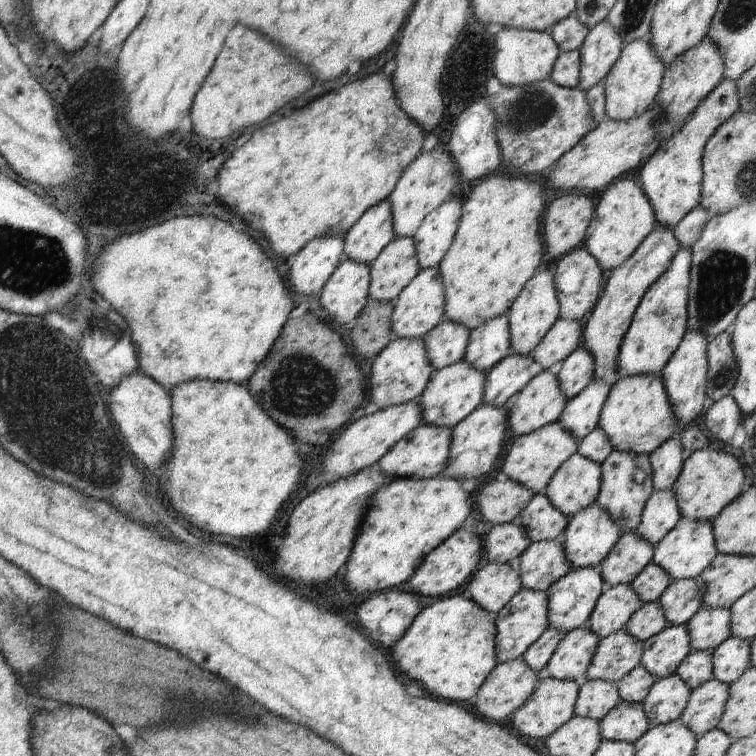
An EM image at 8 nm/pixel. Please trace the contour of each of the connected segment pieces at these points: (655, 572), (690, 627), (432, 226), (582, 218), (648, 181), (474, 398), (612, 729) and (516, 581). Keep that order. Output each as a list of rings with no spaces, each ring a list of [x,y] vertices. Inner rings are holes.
[[[650,563],[634,577],[630,586],[643,603],[651,603],[659,600],[671,582],[671,578],[663,568]]]
[[[704,606],[687,622],[686,628],[692,651],[711,651],[730,637],[729,609]]]
[[[450,198],[424,217],[413,236],[421,269],[437,267],[448,252],[462,216],[461,206],[458,199]]]
[[[564,194],[545,207],[542,216],[545,252],[550,258],[563,257],[583,245],[595,218],[592,200]]]
[[[722,80],[716,88],[709,92],[703,101],[695,108],[691,117],[684,126],[676,131],[668,140],[662,140],[658,150],[648,158],[648,161],[640,170],[640,182],[642,190],[651,202],[655,212],[655,219],[658,225],[674,228],[692,209],[700,206],[701,190],[703,181],[702,157],[705,144],[716,132],[716,129],[727,119],[739,110],[739,94],[735,81]]]
[[[466,361],[434,369],[424,392],[418,397],[422,424],[452,429],[464,420],[482,402],[485,372],[475,369]]]
[[[642,703],[617,704],[599,721],[602,740],[635,743],[652,726],[648,722]]]
[[[516,561],[487,563],[472,573],[466,595],[478,606],[496,614],[513,596],[522,590]]]

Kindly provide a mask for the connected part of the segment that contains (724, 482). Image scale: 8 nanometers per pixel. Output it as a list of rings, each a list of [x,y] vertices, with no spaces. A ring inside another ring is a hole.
[[[707,447],[696,450],[684,460],[680,476],[671,491],[674,493],[682,517],[711,521],[743,493],[746,488],[744,484],[746,484],[746,474],[739,459],[729,452]]]

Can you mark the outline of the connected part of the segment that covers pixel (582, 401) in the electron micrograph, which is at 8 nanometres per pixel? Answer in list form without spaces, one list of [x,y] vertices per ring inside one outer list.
[[[592,380],[590,384],[564,407],[558,422],[575,439],[582,440],[596,427],[600,411],[608,398],[611,386],[603,380]]]

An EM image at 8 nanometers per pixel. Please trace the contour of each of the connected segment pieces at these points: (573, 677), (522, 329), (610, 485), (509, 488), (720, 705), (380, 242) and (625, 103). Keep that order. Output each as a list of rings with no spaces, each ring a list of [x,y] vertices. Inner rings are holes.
[[[588,626],[567,632],[552,653],[544,674],[555,679],[584,682],[599,640]]]
[[[544,267],[524,285],[507,312],[512,354],[527,356],[559,319],[560,305],[554,282],[554,270]]]
[[[613,450],[601,464],[601,483],[597,502],[624,533],[634,532],[641,523],[645,502],[653,493],[653,472],[649,455]]]
[[[499,477],[482,488],[475,498],[475,503],[480,508],[484,522],[501,525],[516,521],[535,494],[520,483]]]
[[[714,678],[701,684],[690,693],[686,708],[678,720],[698,738],[716,729],[729,697],[729,688],[729,684]]]
[[[388,199],[369,208],[342,236],[344,257],[357,263],[372,264],[395,237],[392,221]]]
[[[646,39],[626,43],[618,60],[605,76],[605,111],[614,121],[627,121],[642,116],[655,101],[663,81],[665,66]]]

